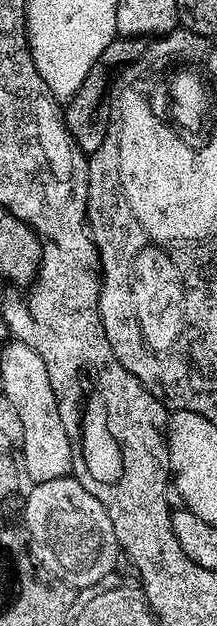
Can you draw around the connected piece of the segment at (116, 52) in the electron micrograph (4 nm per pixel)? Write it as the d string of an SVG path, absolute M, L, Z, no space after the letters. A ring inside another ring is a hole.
M137 36L115 38L104 50L104 54L100 54L100 58L96 58L96 62L92 66L92 70L88 70L88 78L84 78L80 90L76 90L76 94L65 101L66 125L75 144L83 152L92 154L96 150L100 150L100 142L104 142L104 134L108 134L108 122L110 121L108 97L112 87L112 77L116 70L128 68L131 64L136 63L146 53L147 47L147 41Z

